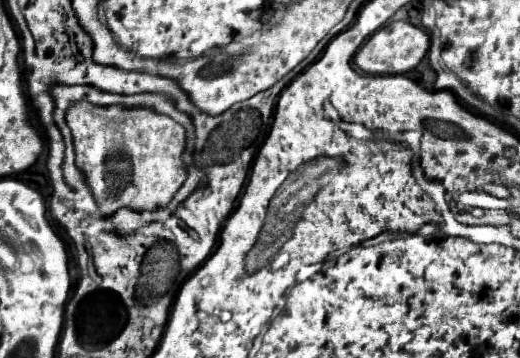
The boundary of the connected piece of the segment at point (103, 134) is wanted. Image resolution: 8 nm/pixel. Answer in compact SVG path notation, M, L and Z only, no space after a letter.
M75 103L67 111L67 123L73 133L77 167L85 173L103 215L111 215L119 207L131 207L137 211L163 207L171 201L188 175L182 162L185 129L167 115L157 115L151 109Z

